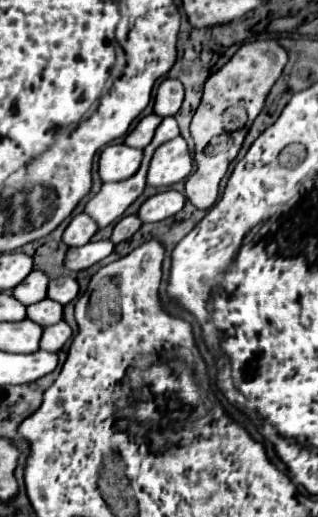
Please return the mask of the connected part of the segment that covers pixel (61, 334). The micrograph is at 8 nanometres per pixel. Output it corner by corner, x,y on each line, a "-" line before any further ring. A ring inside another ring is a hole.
59,321
57,325
51,325
51,327
43,329
41,349
45,349
45,351
59,351
69,337
71,337
71,327
65,321

